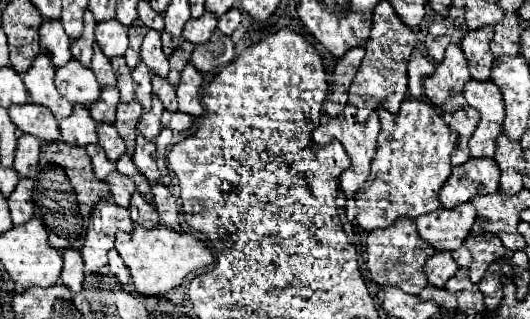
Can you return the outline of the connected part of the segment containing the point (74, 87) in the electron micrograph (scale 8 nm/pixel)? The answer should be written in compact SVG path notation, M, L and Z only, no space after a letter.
M71 59L67 65L55 71L55 85L63 97L67 97L73 105L81 103L89 107L99 99L101 87L95 81L95 73L89 67L81 65L79 61Z

